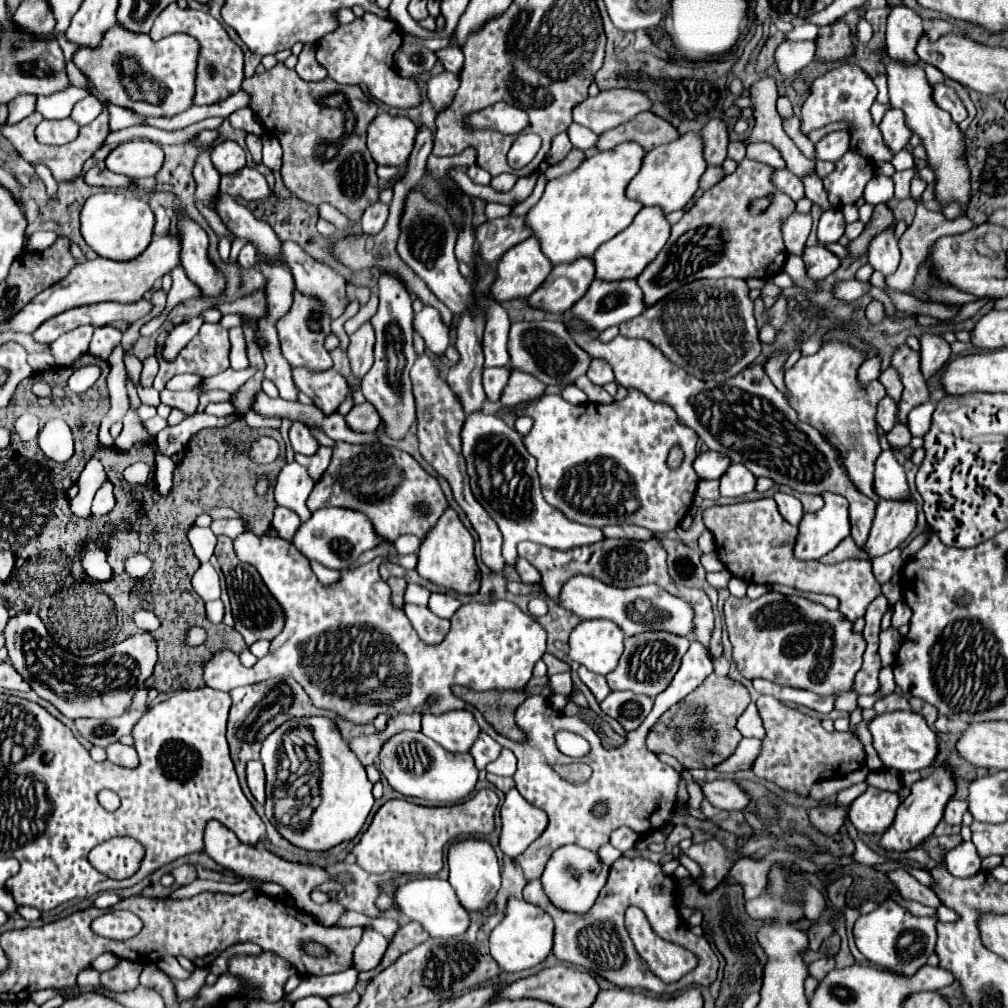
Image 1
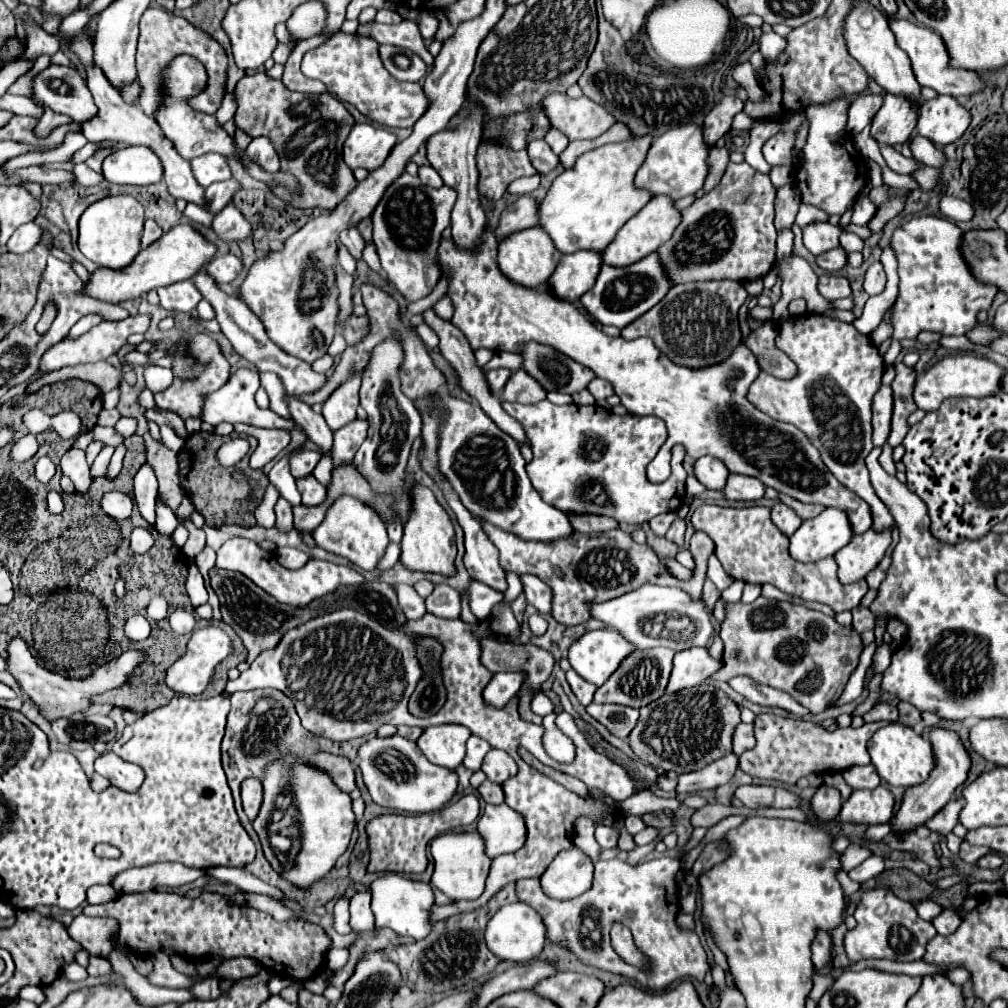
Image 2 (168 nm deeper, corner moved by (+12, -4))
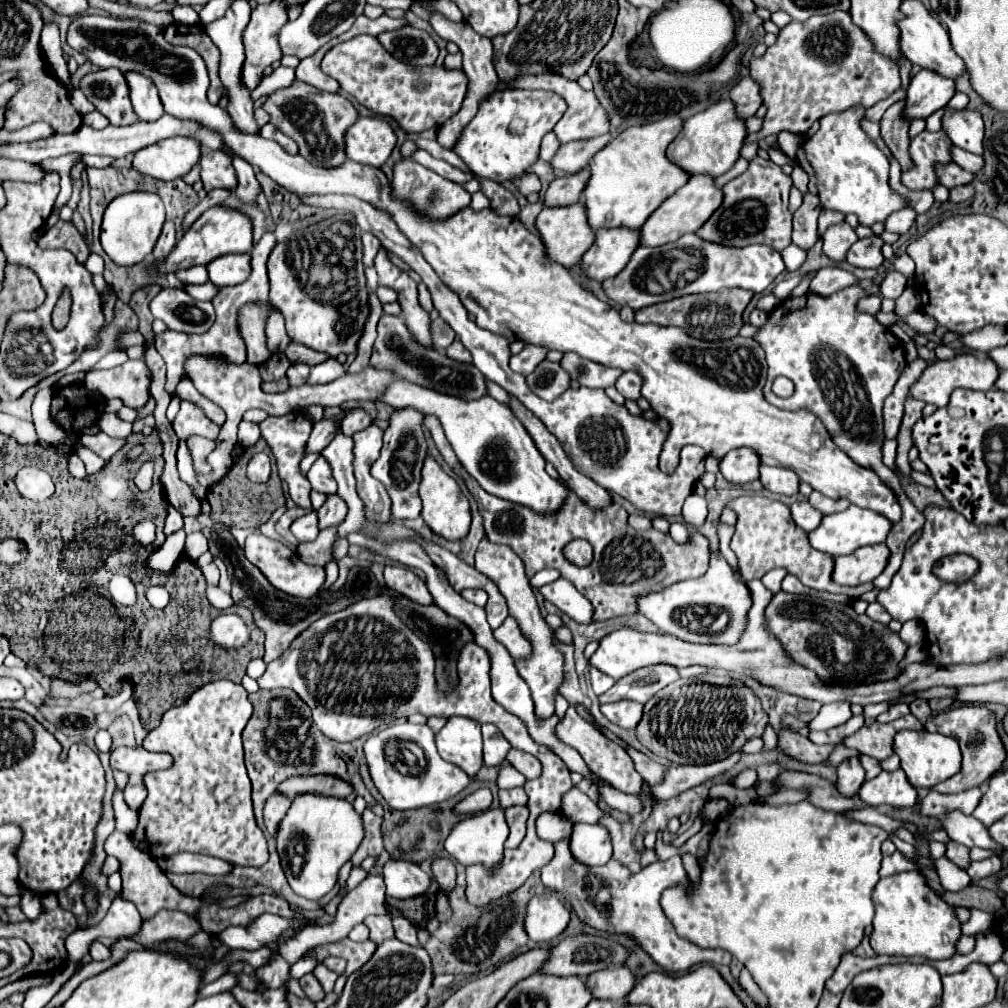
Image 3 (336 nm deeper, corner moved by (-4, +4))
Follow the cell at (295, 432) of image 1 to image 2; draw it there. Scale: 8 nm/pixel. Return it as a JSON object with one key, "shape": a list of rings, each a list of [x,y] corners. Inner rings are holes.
{"shape":[[[300,447],[300,453],[292,453],[292,457],[290,457],[292,475],[294,475],[294,477],[304,477],[304,475],[312,473],[314,465],[318,463],[318,459],[320,459],[320,453],[318,453],[318,451]]]}

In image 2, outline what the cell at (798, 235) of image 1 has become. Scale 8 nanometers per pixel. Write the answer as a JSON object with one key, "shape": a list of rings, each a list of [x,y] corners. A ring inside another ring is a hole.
{"shape":[[[786,255],[778,261],[778,279],[782,281],[782,299],[772,307],[772,321],[780,323],[790,317],[788,303],[792,299],[806,299],[810,313],[824,313],[830,303],[816,289],[816,273],[800,255]]]}

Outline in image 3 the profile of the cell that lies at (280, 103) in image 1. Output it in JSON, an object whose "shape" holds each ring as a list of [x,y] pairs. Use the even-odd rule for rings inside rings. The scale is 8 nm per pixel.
{"shape":[[[296,79],[290,87],[278,89],[276,93],[272,93],[264,101],[262,109],[270,113],[270,123],[274,123],[284,135],[292,137],[298,143],[300,155],[312,165],[338,167],[346,161],[344,133],[358,119],[356,109],[346,97],[338,93],[316,91],[312,85]]]}

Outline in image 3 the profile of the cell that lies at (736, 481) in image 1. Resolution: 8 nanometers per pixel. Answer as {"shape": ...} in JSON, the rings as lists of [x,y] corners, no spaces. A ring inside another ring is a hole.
{"shape":[[[760,465],[760,481],[768,491],[780,495],[796,495],[800,487],[800,479],[796,477],[796,473],[780,467]]]}

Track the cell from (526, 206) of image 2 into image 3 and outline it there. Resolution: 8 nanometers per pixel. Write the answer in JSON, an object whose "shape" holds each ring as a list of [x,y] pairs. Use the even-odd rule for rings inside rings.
{"shape":[[[582,169],[580,173],[574,173],[570,177],[560,177],[554,179],[546,191],[546,199],[544,203],[548,207],[562,207],[562,205],[574,205],[576,201],[580,201],[582,191],[588,183],[590,177],[590,169]]]}

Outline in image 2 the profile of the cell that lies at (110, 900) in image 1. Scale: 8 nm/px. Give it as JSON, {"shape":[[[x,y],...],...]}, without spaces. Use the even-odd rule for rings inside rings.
{"shape":[[[92,885],[90,889],[88,889],[88,903],[92,903],[92,905],[100,905],[100,903],[108,903],[108,901],[112,901],[112,899],[116,899],[116,889],[114,887],[110,887],[110,885]]]}

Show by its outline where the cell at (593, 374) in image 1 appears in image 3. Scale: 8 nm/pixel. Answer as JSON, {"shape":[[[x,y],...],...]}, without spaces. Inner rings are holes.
{"shape":[[[634,371],[622,373],[622,375],[618,377],[618,381],[616,381],[616,389],[618,389],[626,399],[638,401],[638,399],[640,399],[640,389],[642,389],[640,375],[634,373]]]}

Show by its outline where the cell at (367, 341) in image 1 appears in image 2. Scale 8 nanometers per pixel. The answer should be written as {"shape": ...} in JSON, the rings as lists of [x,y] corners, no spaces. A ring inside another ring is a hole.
{"shape":[[[350,371],[350,377],[332,391],[328,401],[324,401],[322,415],[332,431],[336,431],[356,419],[358,389],[360,389],[360,373]]]}

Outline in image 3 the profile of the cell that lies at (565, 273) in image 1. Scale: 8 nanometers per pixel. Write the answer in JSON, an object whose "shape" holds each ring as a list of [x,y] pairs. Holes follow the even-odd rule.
{"shape":[[[598,229],[594,245],[582,257],[584,273],[596,281],[616,277],[616,273],[624,269],[628,257],[632,257],[638,245],[638,229]]]}

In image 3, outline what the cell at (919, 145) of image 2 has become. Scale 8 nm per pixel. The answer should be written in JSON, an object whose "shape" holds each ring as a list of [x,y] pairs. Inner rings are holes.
{"shape":[[[952,147],[952,157],[964,171],[970,171],[970,173],[978,173],[984,167],[984,157],[968,153],[968,151],[962,151],[958,147]]]}

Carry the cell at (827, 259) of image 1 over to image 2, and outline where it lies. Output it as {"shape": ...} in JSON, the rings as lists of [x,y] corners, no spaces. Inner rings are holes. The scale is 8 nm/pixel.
{"shape":[[[838,247],[838,249],[832,249],[828,253],[822,253],[816,257],[816,265],[824,271],[830,271],[830,273],[840,271],[846,265],[846,251],[842,247]]]}

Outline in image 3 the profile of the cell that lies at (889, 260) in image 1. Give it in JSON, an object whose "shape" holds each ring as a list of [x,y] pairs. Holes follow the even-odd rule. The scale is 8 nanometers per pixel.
{"shape":[[[892,271],[886,275],[880,291],[882,291],[882,297],[886,297],[886,299],[898,299],[902,295],[904,287],[906,287],[906,279],[900,273]]]}

